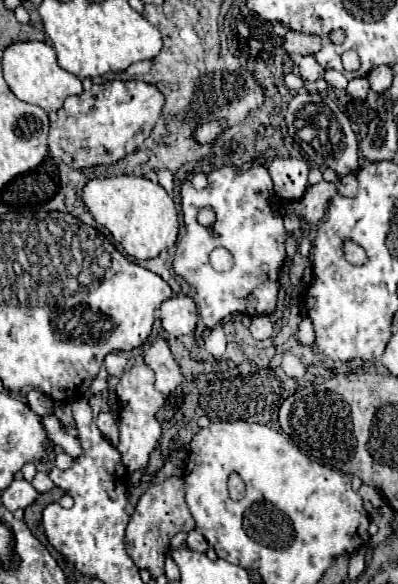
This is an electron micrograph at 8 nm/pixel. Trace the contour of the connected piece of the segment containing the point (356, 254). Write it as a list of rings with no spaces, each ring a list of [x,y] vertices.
[[[344,239],[342,249],[344,249],[344,257],[346,257],[346,261],[352,263],[352,265],[364,265],[364,263],[368,261],[364,249],[362,249],[358,243],[354,243],[352,239]]]

